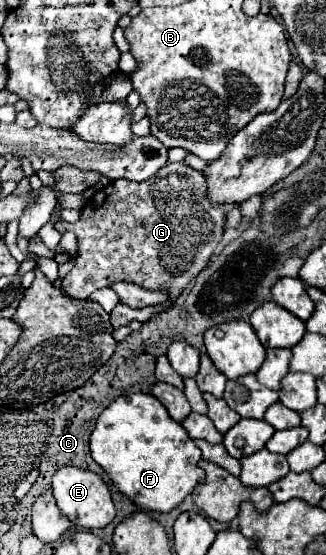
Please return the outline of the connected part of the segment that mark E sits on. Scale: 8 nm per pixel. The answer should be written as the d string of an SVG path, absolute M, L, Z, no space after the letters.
M61 467L53 475L53 497L57 501L59 511L77 527L83 527L87 531L101 529L109 525L115 519L115 507L111 501L111 493L107 483L95 475L93 471L85 471L79 467Z

